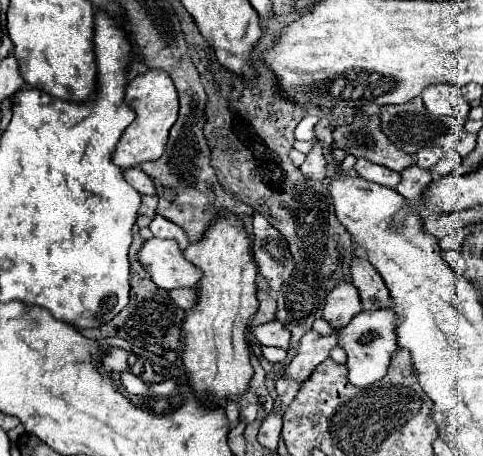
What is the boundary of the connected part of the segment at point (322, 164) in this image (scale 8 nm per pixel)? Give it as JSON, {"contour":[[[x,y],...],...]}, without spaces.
{"contour":[[[315,141],[315,145],[311,147],[311,151],[307,153],[307,159],[305,163],[299,167],[307,177],[313,177],[313,179],[325,179],[327,177],[327,159],[323,155],[323,143],[321,141]]]}

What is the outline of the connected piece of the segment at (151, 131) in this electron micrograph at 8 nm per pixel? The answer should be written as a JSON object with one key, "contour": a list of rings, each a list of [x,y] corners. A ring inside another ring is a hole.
{"contour":[[[147,69],[145,73],[137,75],[127,83],[125,103],[135,111],[135,119],[131,125],[127,125],[113,151],[113,163],[123,169],[135,167],[145,161],[155,161],[163,155],[169,129],[177,121],[177,111],[179,111],[177,91],[173,87],[173,81],[163,71],[153,71],[153,69]]]}

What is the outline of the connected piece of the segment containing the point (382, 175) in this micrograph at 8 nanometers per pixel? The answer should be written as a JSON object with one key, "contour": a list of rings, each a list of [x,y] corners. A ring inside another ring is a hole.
{"contour":[[[357,159],[355,171],[357,171],[359,177],[363,177],[367,181],[373,181],[373,183],[379,183],[379,185],[385,185],[385,187],[391,187],[391,189],[395,189],[397,183],[401,181],[397,171],[391,171],[391,169],[383,167],[383,165],[371,163],[367,159]]]}

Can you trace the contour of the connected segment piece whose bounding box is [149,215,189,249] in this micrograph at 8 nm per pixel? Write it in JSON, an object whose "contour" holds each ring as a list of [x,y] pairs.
{"contour":[[[157,215],[157,217],[151,221],[149,229],[151,229],[153,237],[159,237],[159,239],[175,239],[177,245],[181,245],[183,249],[189,245],[189,239],[187,239],[185,231],[183,231],[181,227],[173,225],[169,219],[163,219],[163,217]]]}

